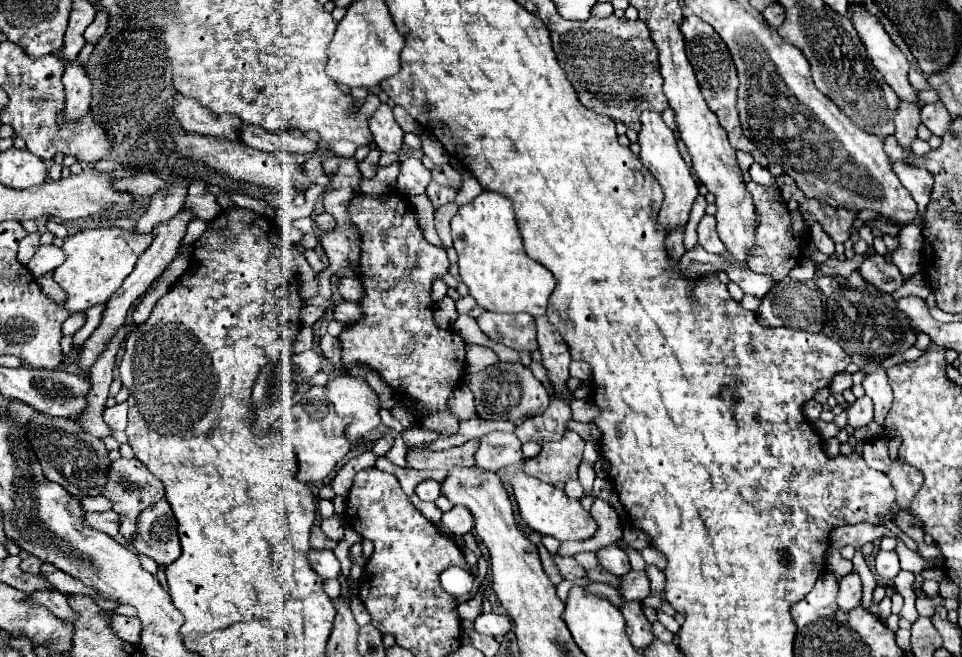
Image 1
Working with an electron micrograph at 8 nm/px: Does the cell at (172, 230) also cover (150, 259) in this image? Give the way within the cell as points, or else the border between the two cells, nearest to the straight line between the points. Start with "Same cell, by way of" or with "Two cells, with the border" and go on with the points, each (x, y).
Same cell, by way of (163, 236)

